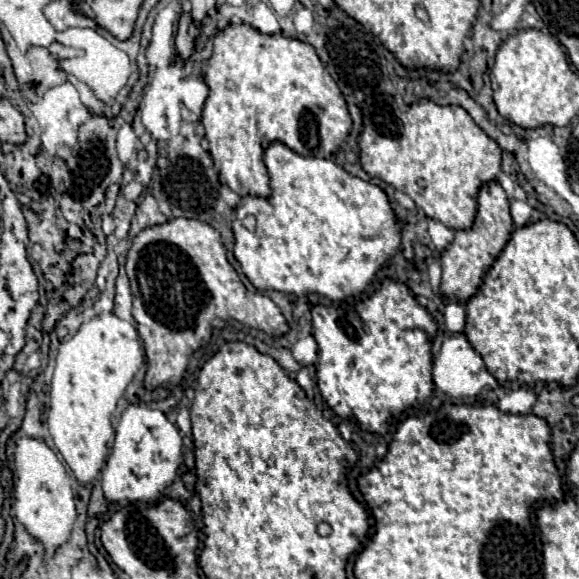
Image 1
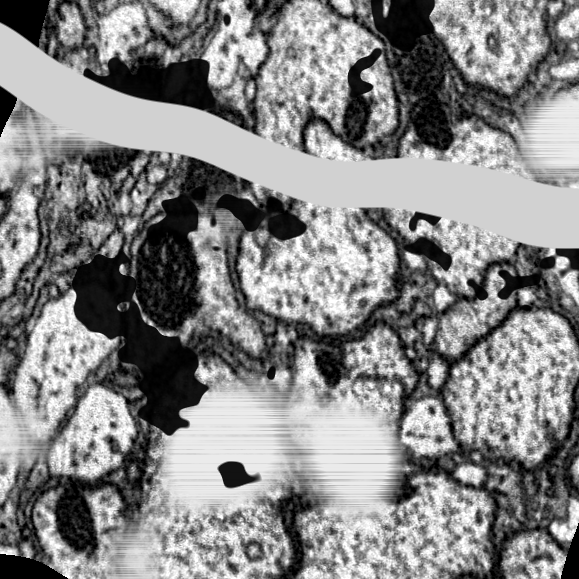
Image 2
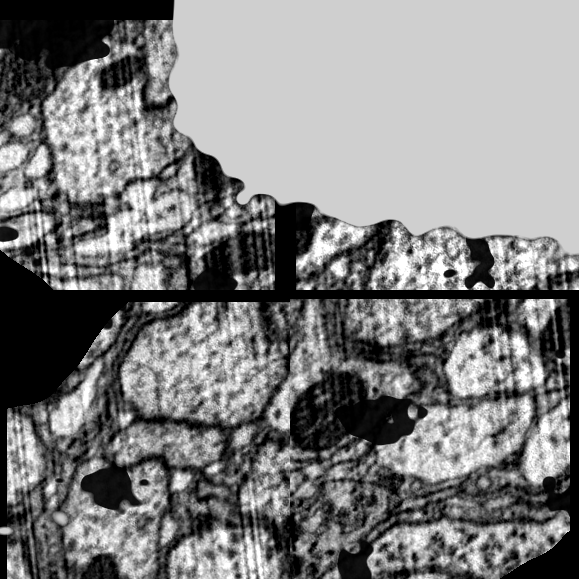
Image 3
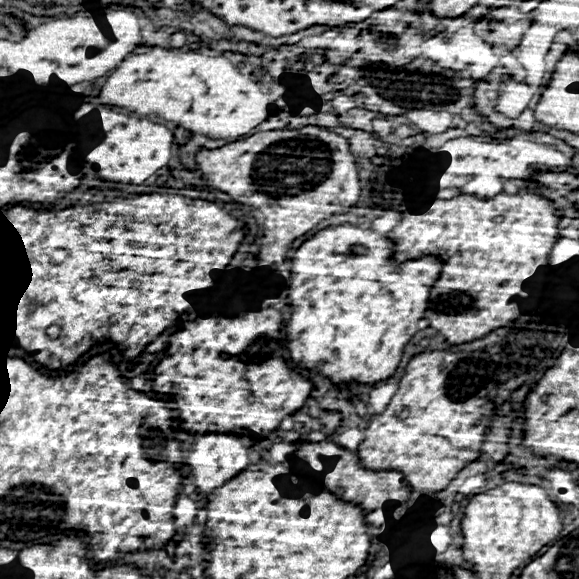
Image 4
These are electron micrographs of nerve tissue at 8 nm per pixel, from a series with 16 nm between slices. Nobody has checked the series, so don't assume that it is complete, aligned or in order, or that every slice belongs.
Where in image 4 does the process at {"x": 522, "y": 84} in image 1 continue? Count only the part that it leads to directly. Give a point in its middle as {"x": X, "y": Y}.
{"x": 502, "y": 528}

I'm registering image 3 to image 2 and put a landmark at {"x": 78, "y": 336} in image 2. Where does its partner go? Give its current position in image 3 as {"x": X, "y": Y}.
{"x": 433, "y": 438}

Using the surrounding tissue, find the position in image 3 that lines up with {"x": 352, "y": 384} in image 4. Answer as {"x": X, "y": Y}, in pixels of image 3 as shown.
{"x": 200, "y": 530}

